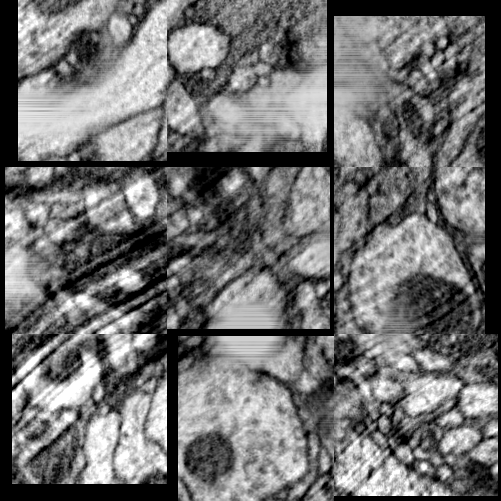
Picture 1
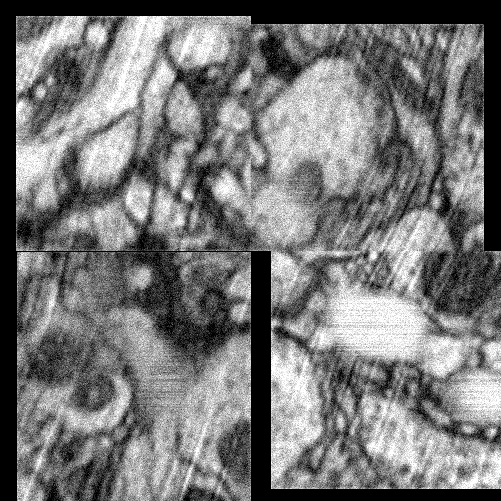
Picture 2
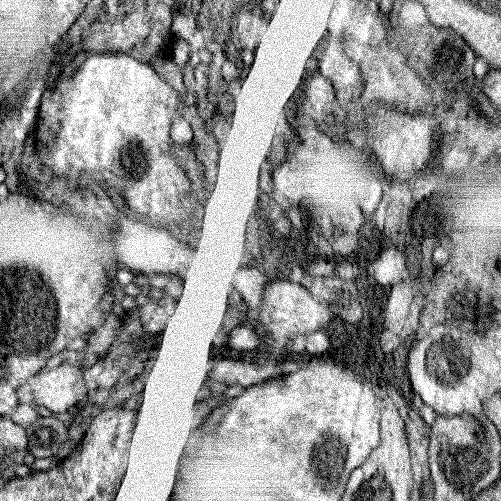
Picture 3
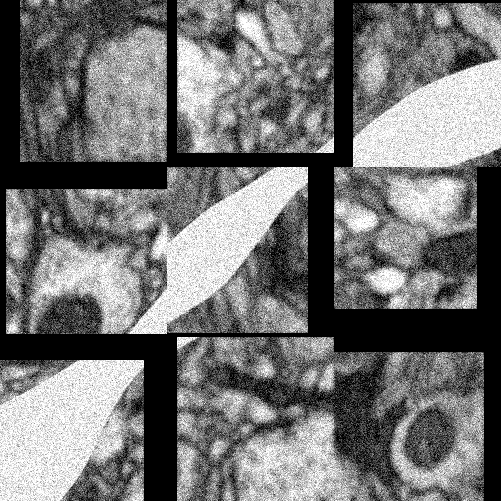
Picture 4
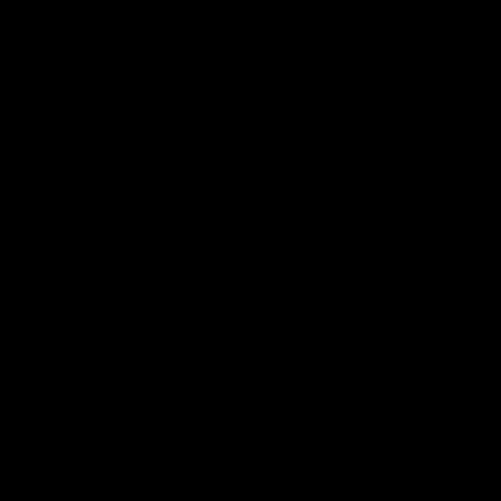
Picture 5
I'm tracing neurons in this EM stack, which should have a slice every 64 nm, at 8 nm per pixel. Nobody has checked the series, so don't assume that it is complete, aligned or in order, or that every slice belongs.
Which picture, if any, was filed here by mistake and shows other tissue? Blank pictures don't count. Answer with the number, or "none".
none

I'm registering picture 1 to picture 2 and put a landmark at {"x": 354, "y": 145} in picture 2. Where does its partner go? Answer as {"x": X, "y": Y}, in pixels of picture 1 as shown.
{"x": 365, "y": 154}

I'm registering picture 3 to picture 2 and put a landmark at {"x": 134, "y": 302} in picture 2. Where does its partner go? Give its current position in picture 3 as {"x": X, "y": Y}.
{"x": 394, "y": 289}

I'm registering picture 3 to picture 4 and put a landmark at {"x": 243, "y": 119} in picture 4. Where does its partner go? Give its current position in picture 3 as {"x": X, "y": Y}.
{"x": 197, "y": 130}

